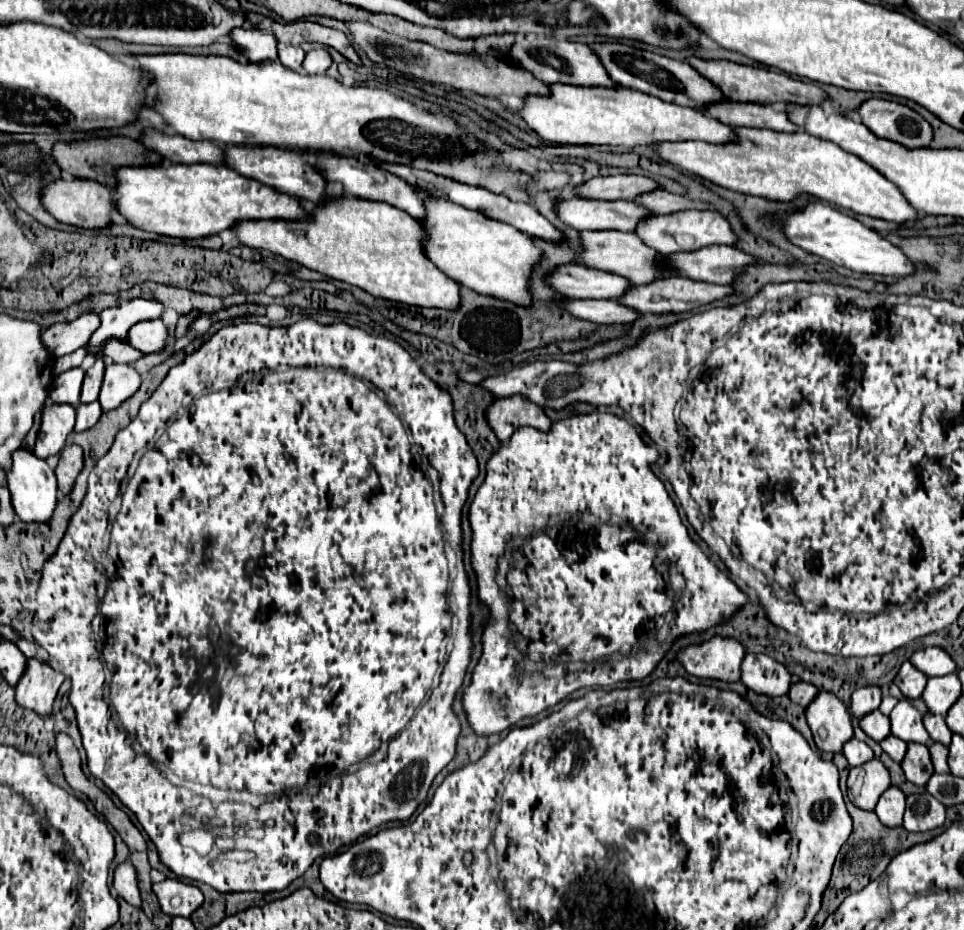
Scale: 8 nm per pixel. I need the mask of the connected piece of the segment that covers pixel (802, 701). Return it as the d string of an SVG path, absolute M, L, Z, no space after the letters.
M800 681L800 683L794 683L794 685L790 687L788 697L790 697L792 701L796 701L800 707L806 709L806 707L812 703L812 699L816 697L816 693L818 693L818 689L816 689L814 685Z

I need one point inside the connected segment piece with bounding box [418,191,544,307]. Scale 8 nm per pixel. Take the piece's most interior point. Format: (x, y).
(495, 259)

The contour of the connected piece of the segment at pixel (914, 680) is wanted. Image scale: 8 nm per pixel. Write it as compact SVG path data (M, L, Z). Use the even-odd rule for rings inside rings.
M906 661L902 667L900 667L900 673L896 675L894 683L900 687L900 691L904 693L904 697L908 699L918 699L922 697L922 691L926 687L926 681L928 677L924 673L920 673L916 667L912 667L910 661Z

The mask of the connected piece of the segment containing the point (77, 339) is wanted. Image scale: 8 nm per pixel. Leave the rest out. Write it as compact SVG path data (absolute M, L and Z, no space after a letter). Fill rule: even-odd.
M86 313L70 323L56 323L42 331L42 341L48 345L48 351L54 359L74 353L76 349L84 347L92 333L98 329L100 319L96 313Z

